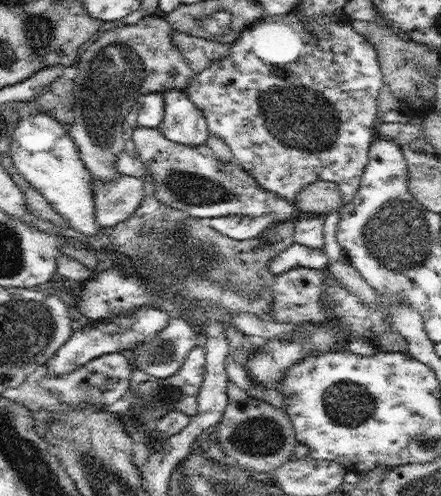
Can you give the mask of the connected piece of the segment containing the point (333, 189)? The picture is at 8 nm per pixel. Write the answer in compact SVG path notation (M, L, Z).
M317 180L305 186L292 204L297 215L326 215L344 206L339 186L326 180Z

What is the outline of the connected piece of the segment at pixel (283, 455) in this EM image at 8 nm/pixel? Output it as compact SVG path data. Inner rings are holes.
M230 380L227 395L229 399L222 418L216 424L216 435L219 447L230 461L252 472L270 473L293 458L294 449L299 442L291 418L284 409L256 395L250 395Z

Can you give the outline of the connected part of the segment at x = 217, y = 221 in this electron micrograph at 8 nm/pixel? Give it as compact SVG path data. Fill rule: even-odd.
M244 215L219 216L207 221L222 236L233 240L248 240L256 238L266 228L273 227L274 215L262 215L256 218Z

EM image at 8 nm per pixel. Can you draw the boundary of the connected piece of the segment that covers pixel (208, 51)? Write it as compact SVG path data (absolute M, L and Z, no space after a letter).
M176 30L171 39L196 74L209 67L211 62L228 56L231 47L212 38L196 37Z

